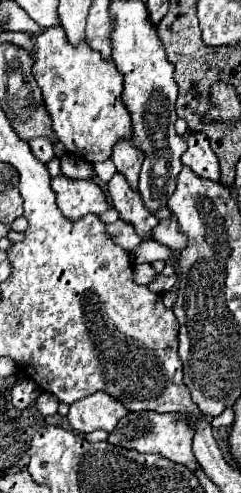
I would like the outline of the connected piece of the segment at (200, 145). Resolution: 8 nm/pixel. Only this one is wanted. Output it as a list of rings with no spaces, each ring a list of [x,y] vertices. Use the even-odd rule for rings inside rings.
[[[188,133],[186,145],[188,145],[188,149],[182,155],[182,163],[188,165],[196,175],[218,181],[218,177],[220,177],[218,157],[210,149],[208,137],[204,133]]]

